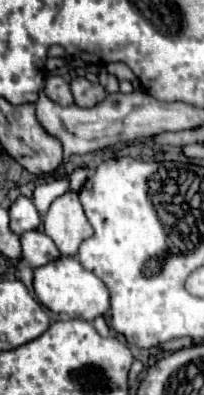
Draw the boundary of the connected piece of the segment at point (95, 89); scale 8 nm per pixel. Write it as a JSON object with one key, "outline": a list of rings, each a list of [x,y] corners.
{"outline":[[[87,78],[71,80],[71,94],[75,98],[75,104],[81,108],[93,108],[107,96],[101,84],[91,84]]]}

